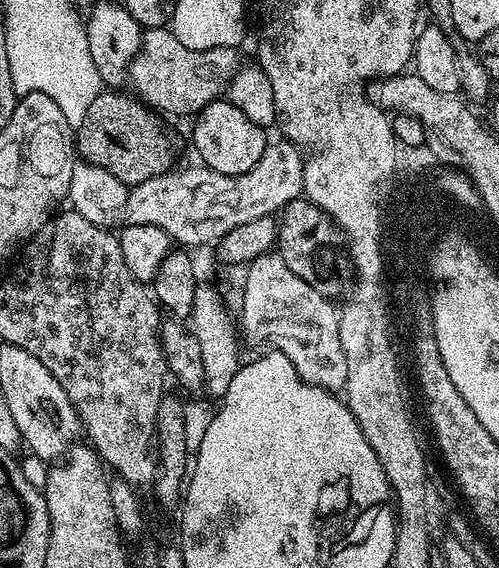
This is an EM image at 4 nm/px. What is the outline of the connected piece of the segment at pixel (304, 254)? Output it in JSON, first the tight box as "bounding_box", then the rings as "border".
{"bounding_box":[275,199,342,287],"border":[[[297,199],[284,206],[278,217],[275,248],[286,267],[306,283],[317,287],[336,273],[336,248],[342,245],[342,234],[332,218],[307,199]]]}

